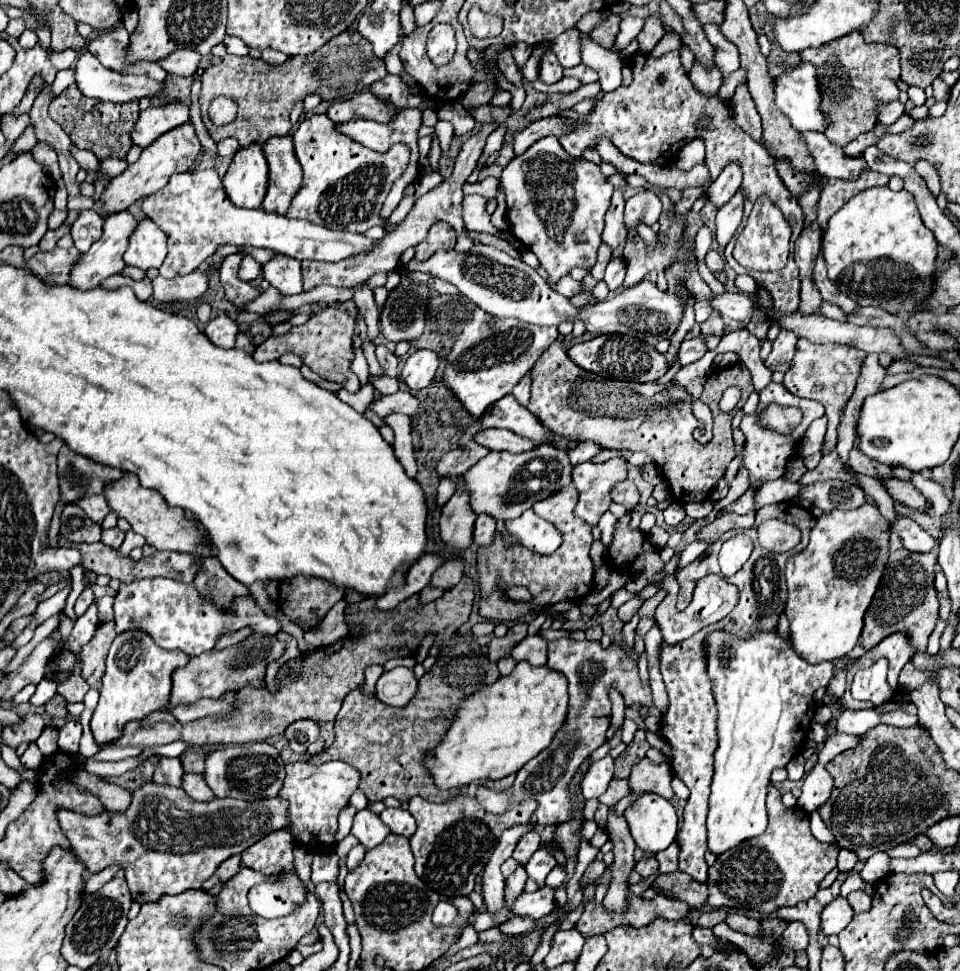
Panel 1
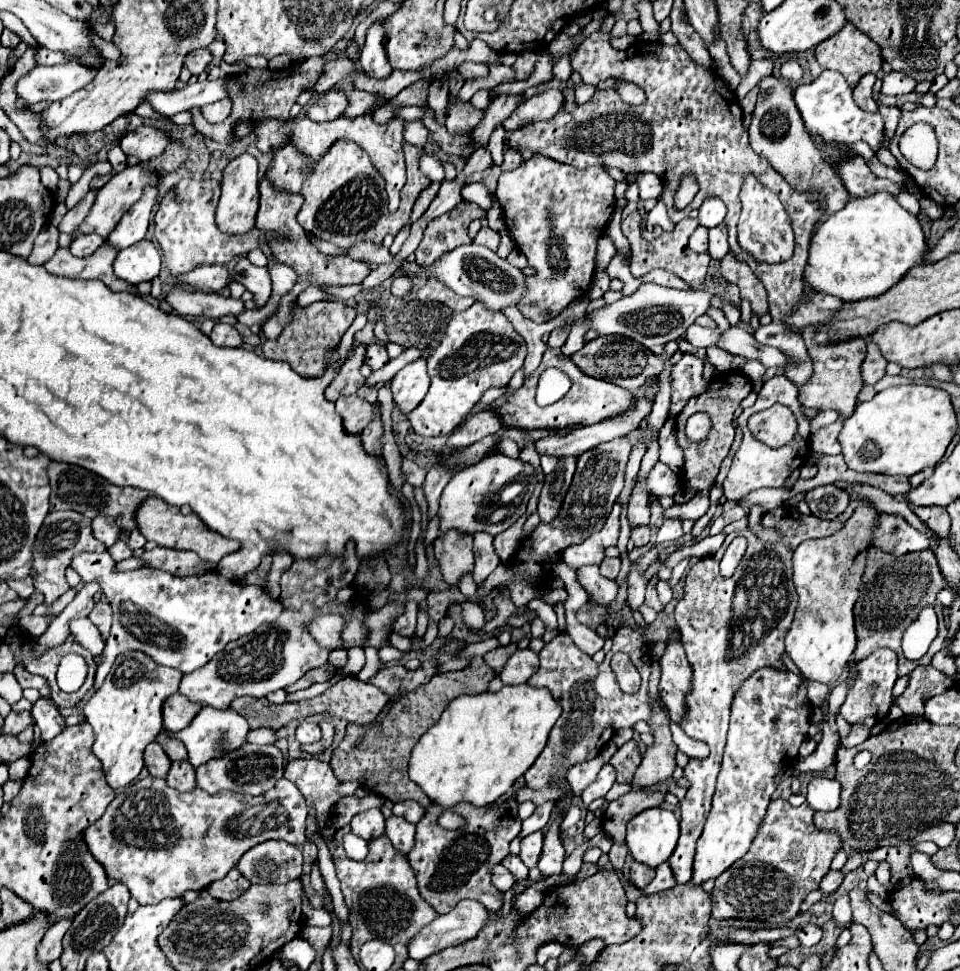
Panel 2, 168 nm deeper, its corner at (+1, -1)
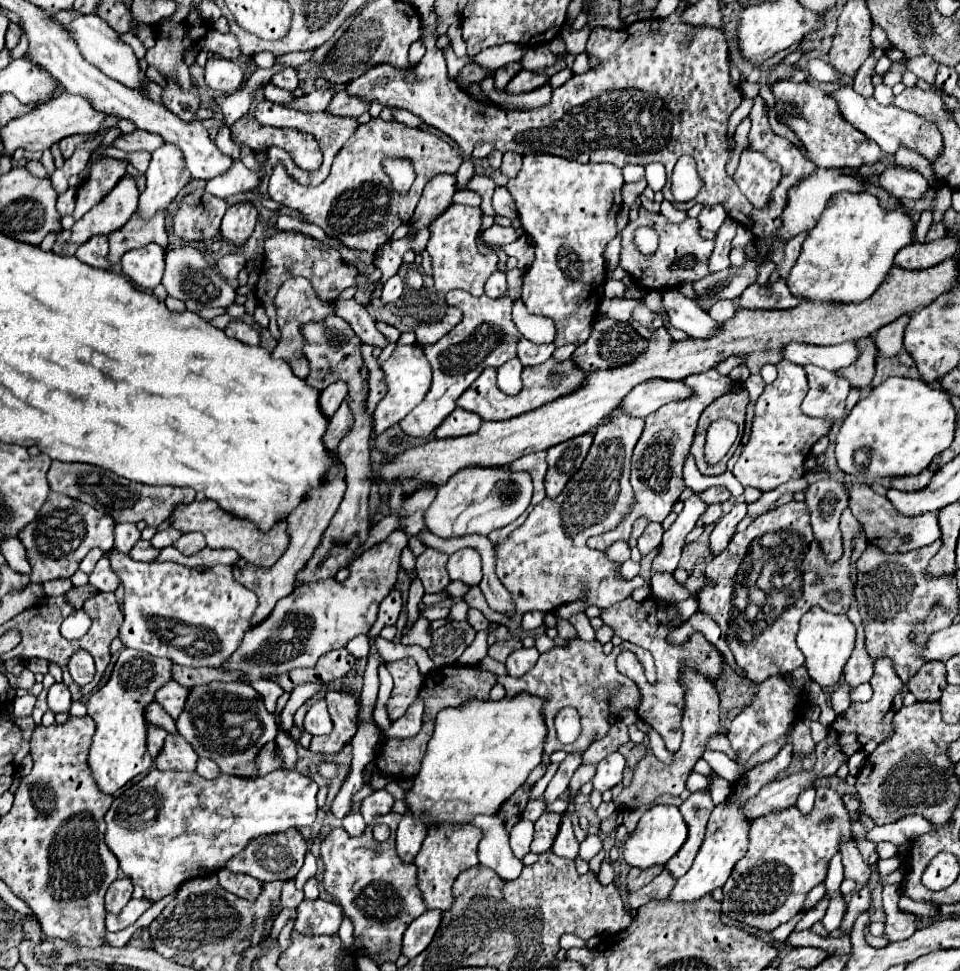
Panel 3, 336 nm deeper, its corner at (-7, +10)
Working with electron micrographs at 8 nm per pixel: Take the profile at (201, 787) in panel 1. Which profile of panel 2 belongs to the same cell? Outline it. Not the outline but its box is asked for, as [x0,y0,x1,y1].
[166,760,196,792]

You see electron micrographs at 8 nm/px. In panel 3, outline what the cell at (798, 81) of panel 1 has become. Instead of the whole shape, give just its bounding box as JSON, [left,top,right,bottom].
[832,85,942,163]

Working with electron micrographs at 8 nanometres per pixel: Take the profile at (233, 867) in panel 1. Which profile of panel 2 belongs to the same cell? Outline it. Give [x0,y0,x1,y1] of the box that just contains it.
[206,868,250,900]

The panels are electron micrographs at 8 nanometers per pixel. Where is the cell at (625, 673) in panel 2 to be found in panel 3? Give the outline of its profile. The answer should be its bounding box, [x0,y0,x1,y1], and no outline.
[600,597,722,753]

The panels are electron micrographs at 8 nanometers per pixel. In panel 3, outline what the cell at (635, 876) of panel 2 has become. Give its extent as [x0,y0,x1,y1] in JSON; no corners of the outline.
[626,865,664,891]

